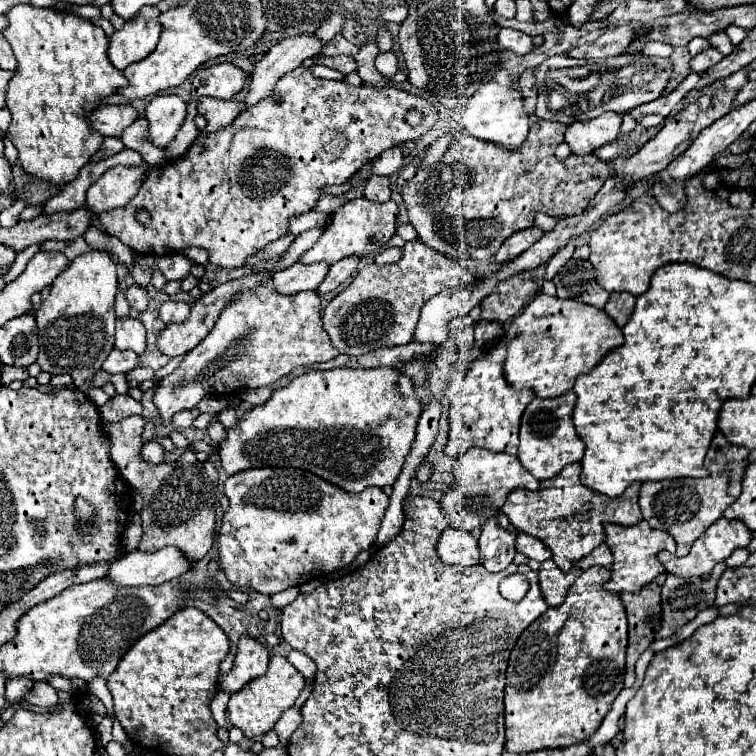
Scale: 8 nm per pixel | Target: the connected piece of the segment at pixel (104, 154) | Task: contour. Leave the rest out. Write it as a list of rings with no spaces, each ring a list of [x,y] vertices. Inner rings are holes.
[[[104,137],[104,141],[102,141],[102,145],[100,145],[100,149],[96,151],[96,155],[92,157],[92,161],[102,161],[102,159],[108,159],[108,157],[112,157],[112,155],[116,155],[116,153],[120,153],[124,149],[124,143],[122,143],[122,139],[116,139],[116,137]]]

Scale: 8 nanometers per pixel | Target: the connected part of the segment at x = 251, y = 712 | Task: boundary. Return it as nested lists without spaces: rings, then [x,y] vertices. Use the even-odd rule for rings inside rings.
[[[280,655],[270,657],[270,667],[262,677],[252,679],[248,685],[244,685],[238,693],[234,693],[228,701],[228,721],[242,729],[246,737],[260,737],[268,733],[274,723],[280,719],[280,715],[290,709],[304,689],[304,677],[294,669],[294,665]]]

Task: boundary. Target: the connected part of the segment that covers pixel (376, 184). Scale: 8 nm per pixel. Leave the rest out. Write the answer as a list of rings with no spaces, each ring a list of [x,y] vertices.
[[[370,177],[364,197],[368,201],[388,201],[390,199],[390,177]]]

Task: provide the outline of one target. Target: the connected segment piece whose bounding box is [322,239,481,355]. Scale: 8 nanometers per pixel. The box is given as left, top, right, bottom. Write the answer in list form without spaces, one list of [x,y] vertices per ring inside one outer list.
[[[416,239],[402,247],[400,261],[390,265],[368,263],[354,281],[328,303],[322,321],[332,345],[340,353],[366,355],[380,347],[410,343],[420,317],[420,307],[428,297],[450,287],[473,291],[480,286],[481,282],[462,265],[462,261],[454,261]]]

